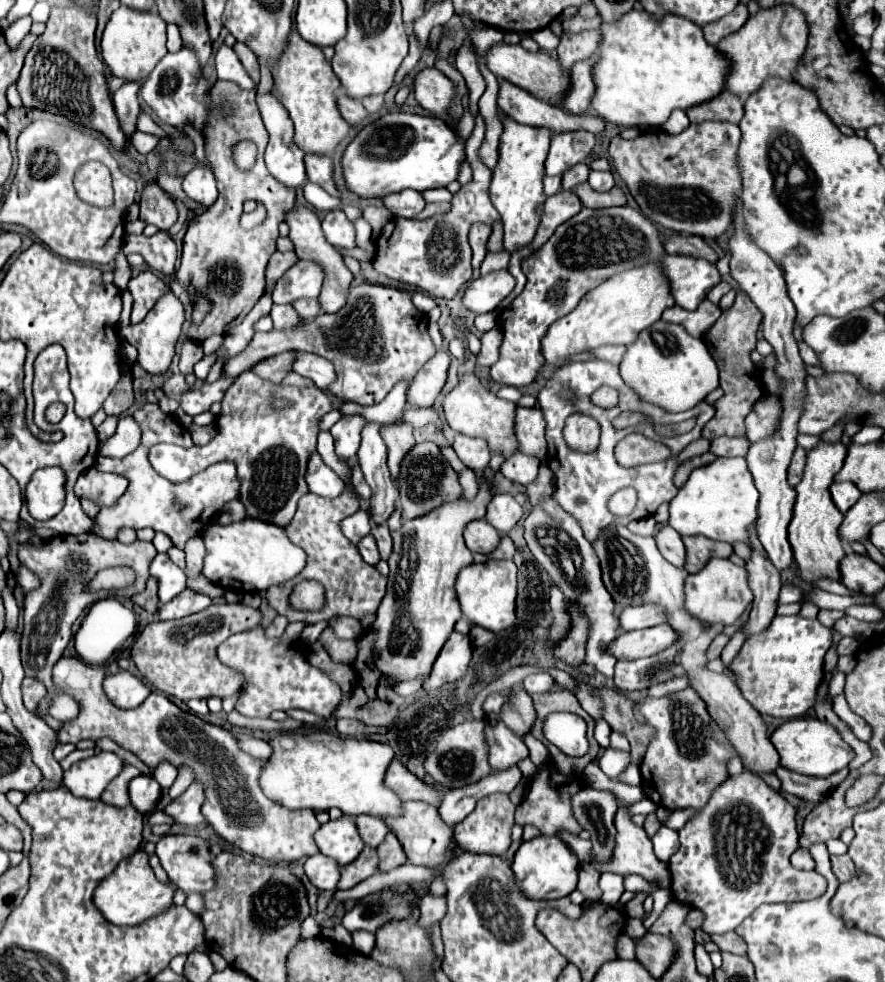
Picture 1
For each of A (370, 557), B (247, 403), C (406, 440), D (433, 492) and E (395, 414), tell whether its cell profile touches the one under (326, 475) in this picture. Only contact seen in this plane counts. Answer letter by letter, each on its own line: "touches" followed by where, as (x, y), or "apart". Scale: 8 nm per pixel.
A: apart
B: touches (306, 471)
C: apart
D: apart
E: apart

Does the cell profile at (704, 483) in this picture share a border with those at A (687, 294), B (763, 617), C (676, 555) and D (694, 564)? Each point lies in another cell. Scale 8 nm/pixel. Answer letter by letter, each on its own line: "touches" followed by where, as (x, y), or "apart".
A: apart
B: touches (748, 532)
C: touches (674, 529)
D: touches (708, 537)

